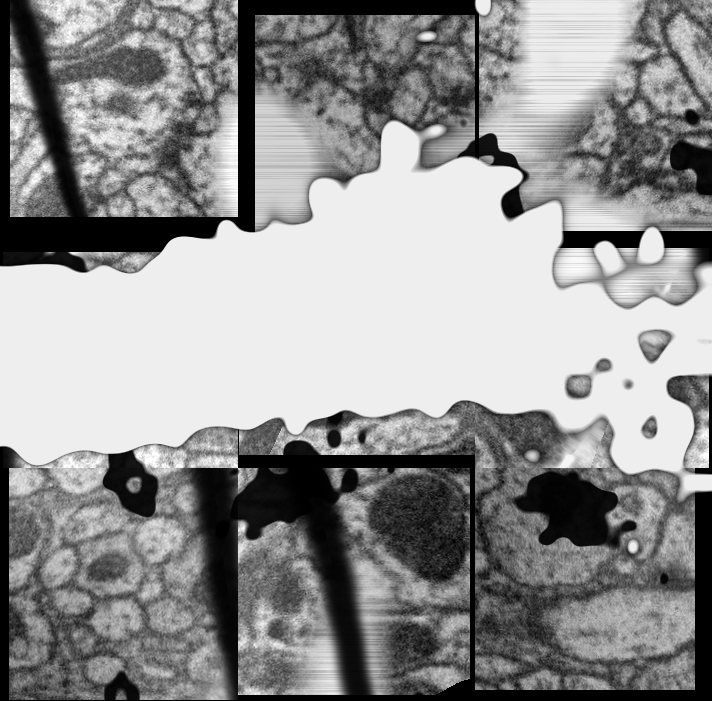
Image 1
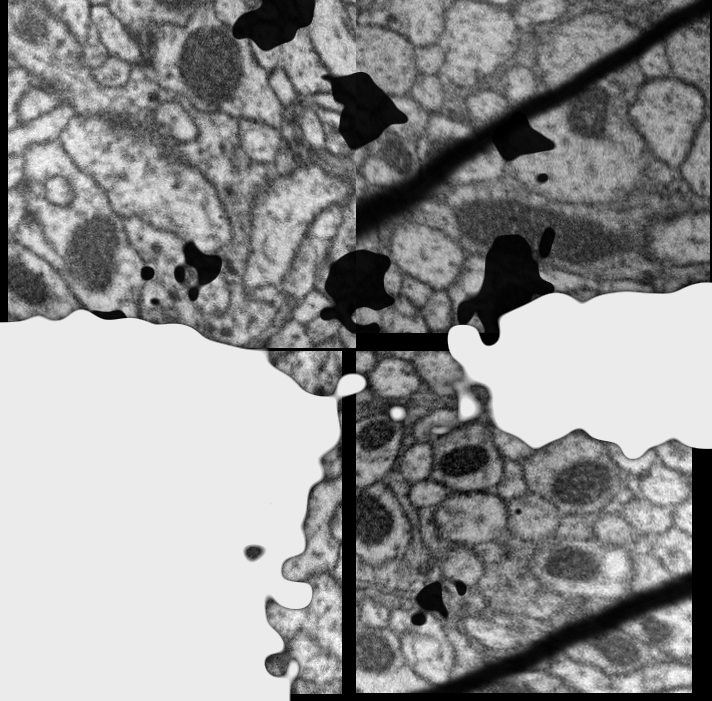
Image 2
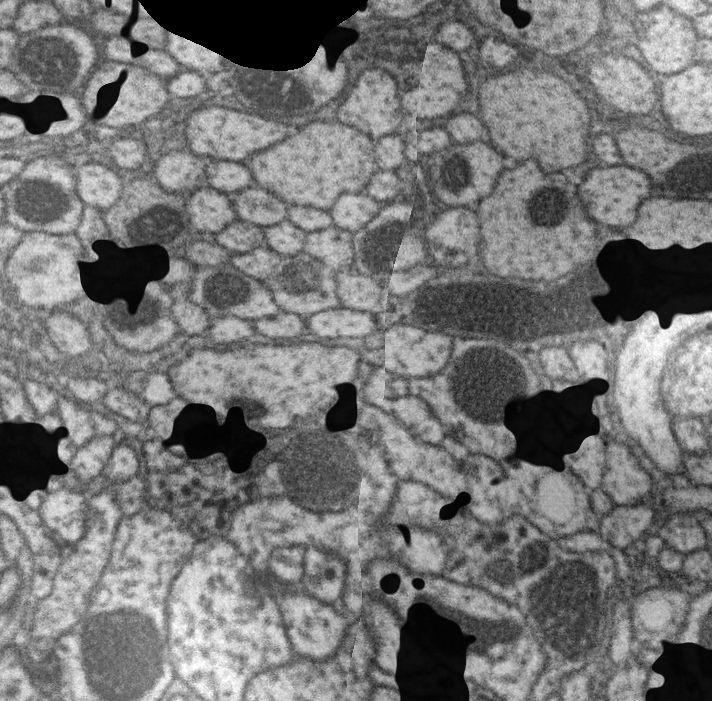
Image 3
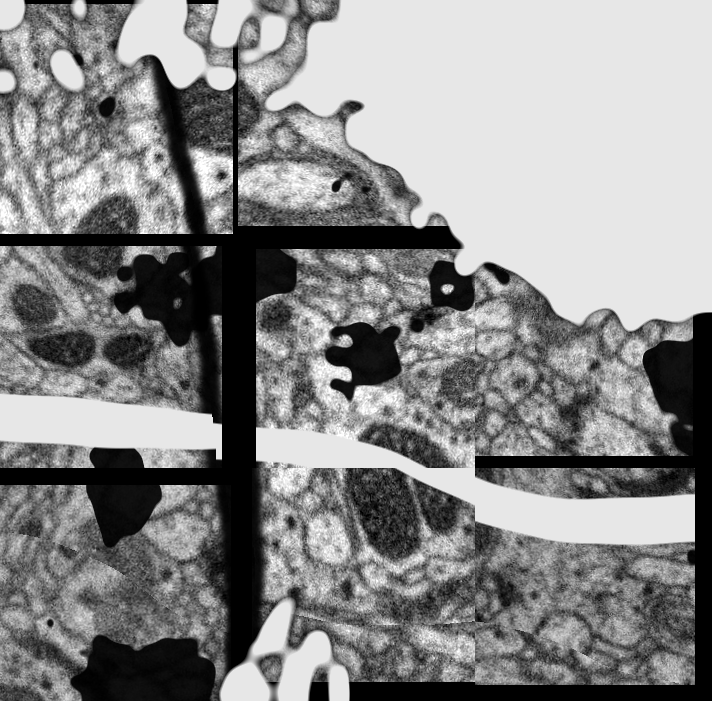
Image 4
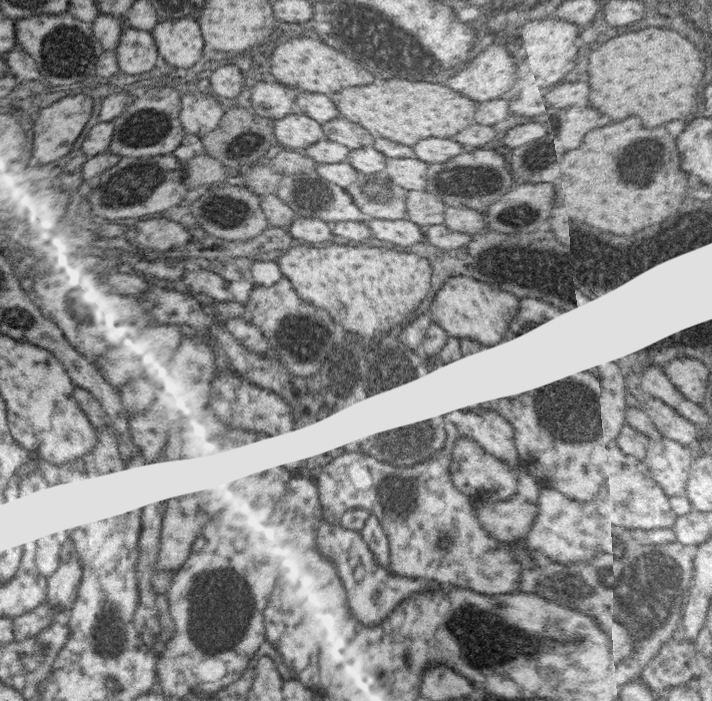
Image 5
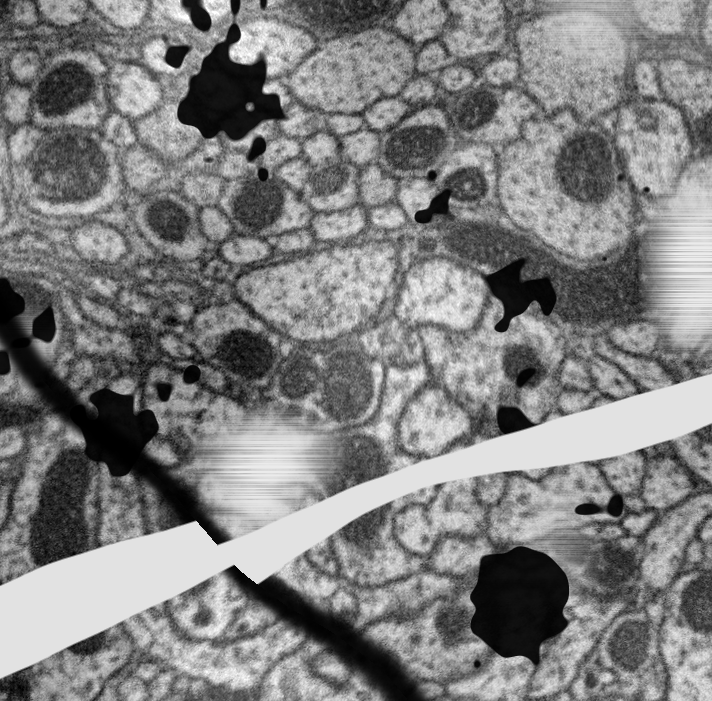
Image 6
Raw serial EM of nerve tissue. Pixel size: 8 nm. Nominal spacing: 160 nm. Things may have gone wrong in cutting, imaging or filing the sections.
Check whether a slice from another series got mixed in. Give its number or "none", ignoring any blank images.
4

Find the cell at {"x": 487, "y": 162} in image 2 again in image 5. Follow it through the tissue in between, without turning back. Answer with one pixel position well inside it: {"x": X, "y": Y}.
{"x": 439, "y": 235}

